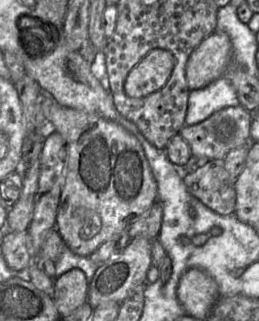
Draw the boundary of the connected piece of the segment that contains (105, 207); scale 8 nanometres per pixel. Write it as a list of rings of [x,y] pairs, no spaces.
[[[45,91],[41,92],[41,105],[45,118],[52,124],[53,131],[60,133],[64,138],[67,148],[64,185],[58,206],[55,228],[60,234],[65,245],[72,252],[80,256],[88,257],[104,242],[111,239],[113,236],[122,233],[123,231],[127,231],[129,225],[143,215],[152,206],[152,204],[157,201],[157,183],[145,156],[142,145],[132,133],[130,133],[120,124],[108,120],[98,113],[88,113],[85,111],[64,107],[60,105],[50,93]]]

